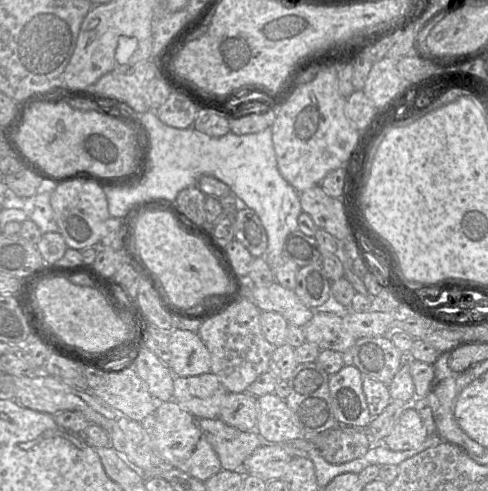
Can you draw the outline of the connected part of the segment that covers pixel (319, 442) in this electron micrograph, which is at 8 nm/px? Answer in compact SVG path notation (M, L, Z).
M336 426L321 433L314 442L330 464L352 461L369 450L369 438L365 428Z

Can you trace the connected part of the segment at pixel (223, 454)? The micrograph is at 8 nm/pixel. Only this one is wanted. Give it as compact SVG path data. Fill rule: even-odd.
M219 417L197 419L197 424L217 454L223 470L243 472L244 461L264 443L257 432L242 432Z

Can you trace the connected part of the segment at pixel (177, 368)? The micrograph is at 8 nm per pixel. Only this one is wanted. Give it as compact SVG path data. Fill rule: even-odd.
M171 330L170 354L168 367L175 376L196 376L210 372L210 354L198 332Z

